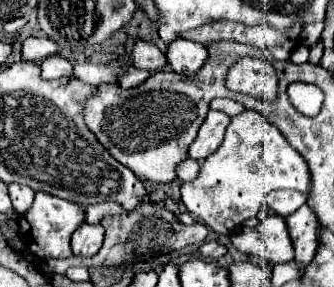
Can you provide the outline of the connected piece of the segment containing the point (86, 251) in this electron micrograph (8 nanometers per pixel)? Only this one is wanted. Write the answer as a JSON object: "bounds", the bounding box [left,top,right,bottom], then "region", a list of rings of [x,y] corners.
{"bounds":[72,223,104,257],"region":[[[82,223],[72,233],[72,253],[82,255],[82,257],[94,257],[102,247],[102,237],[104,237],[102,225]]]}

